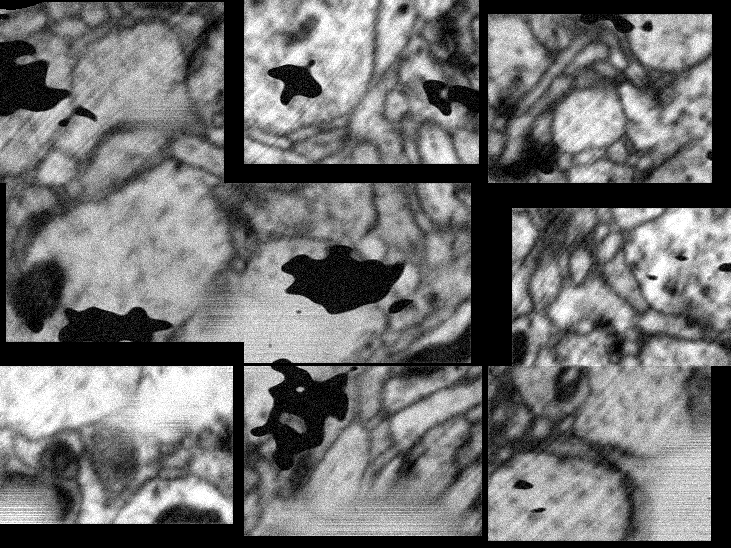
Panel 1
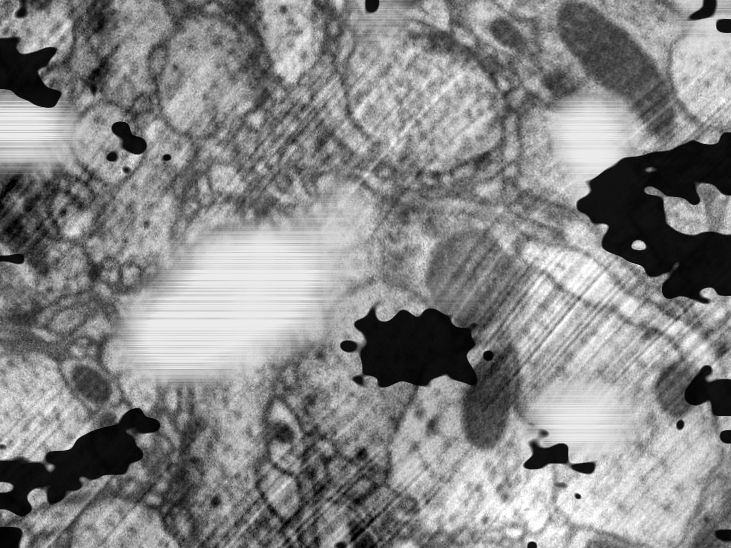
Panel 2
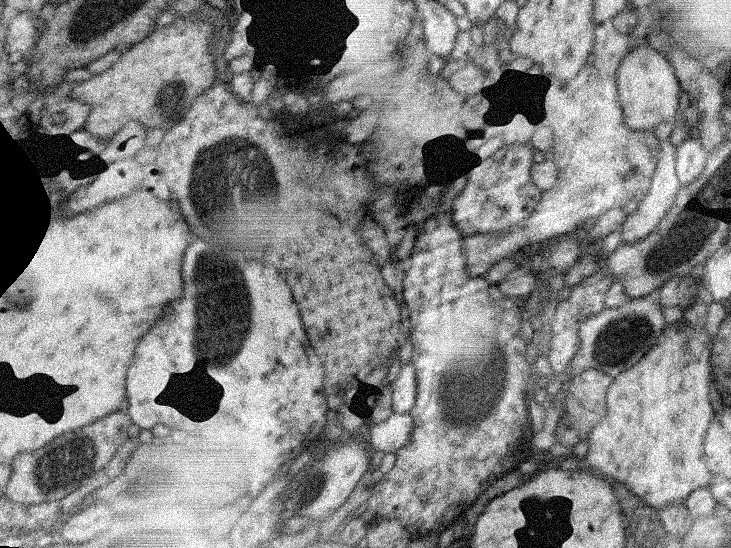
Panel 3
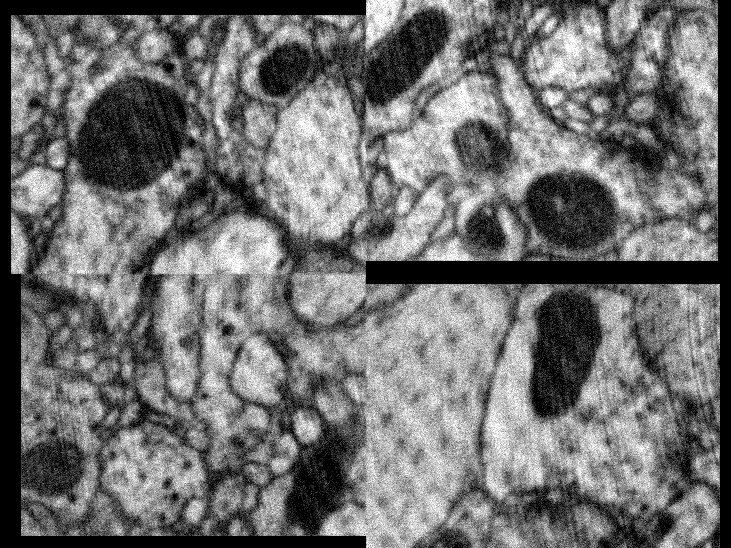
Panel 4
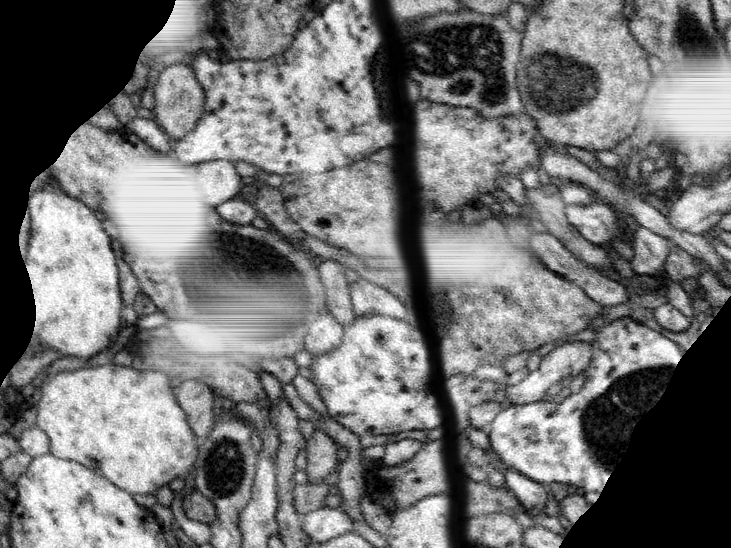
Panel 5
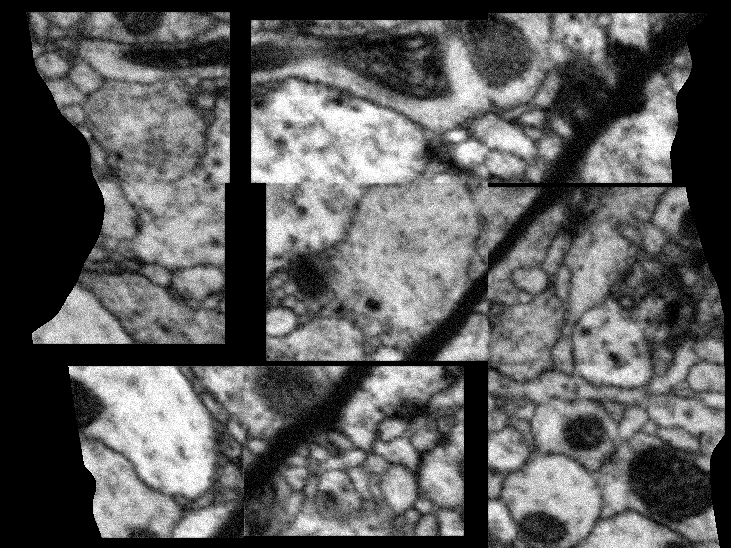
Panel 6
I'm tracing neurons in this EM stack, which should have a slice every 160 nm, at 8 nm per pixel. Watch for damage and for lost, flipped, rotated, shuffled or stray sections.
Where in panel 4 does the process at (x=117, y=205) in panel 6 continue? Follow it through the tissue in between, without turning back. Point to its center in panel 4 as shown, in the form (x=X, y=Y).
(x=693, y=518)

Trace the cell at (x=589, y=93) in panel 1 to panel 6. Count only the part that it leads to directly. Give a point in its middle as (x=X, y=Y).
(x=553, y=502)

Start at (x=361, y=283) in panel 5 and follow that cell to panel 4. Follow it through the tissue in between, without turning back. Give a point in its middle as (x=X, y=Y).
(x=98, y=28)

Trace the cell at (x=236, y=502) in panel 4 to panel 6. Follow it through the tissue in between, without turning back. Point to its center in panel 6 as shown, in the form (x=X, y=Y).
(x=398, y=489)

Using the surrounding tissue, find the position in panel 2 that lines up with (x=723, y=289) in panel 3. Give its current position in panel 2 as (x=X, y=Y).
(x=4, y=328)

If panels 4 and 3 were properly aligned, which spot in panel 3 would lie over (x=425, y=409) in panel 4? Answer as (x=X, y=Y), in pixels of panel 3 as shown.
(x=70, y=322)

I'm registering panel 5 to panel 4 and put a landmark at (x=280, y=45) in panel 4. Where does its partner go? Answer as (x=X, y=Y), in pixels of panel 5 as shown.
(x=241, y=468)

